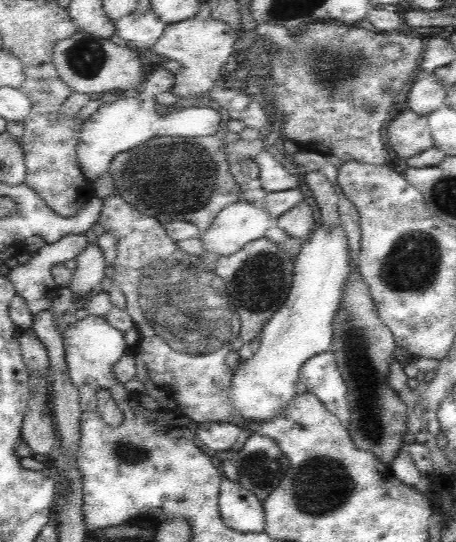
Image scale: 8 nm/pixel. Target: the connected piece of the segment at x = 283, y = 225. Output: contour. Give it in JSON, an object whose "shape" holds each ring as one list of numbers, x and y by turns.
{"shape":[[306,199,301,200,276,218,274,224,289,236,306,239,312,233,311,226,313,226,311,202]]}

